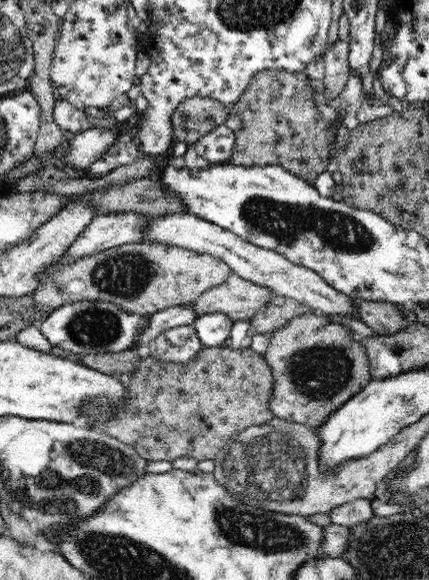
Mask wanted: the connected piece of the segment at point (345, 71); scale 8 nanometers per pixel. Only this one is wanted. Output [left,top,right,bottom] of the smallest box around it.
[322,39,351,98]

